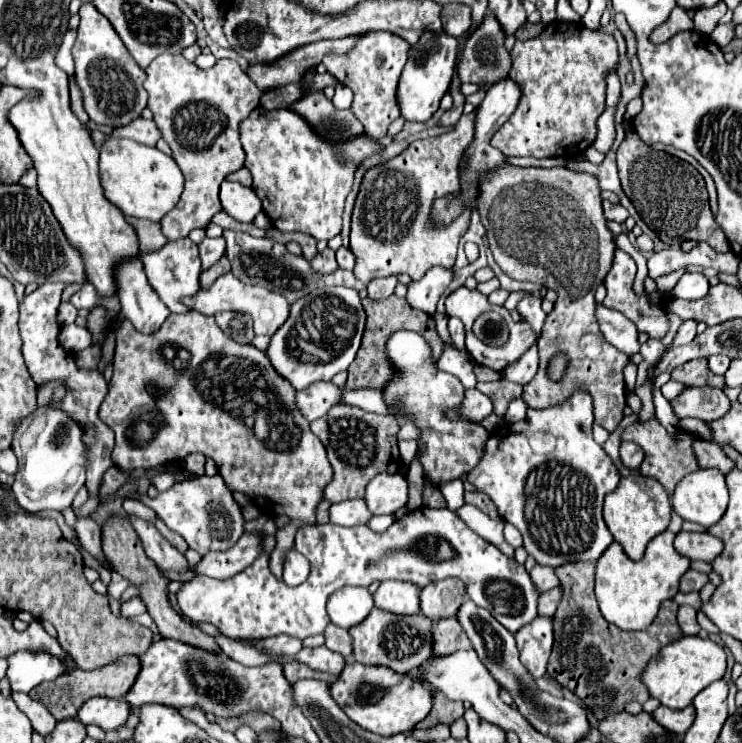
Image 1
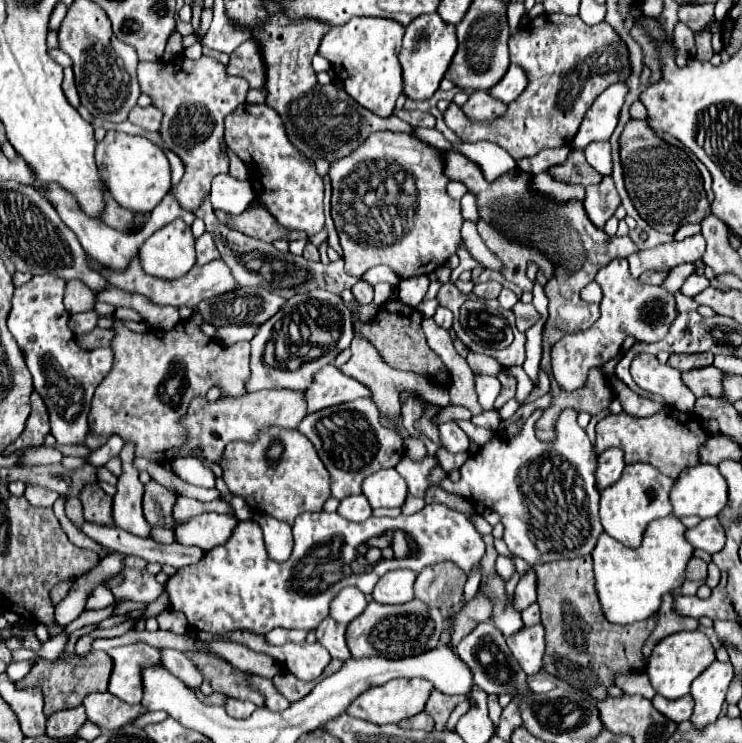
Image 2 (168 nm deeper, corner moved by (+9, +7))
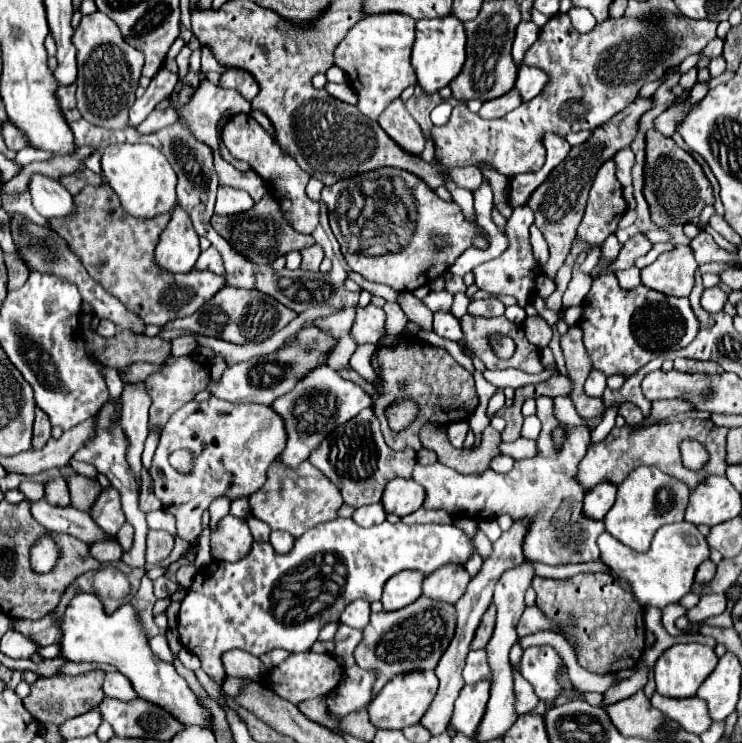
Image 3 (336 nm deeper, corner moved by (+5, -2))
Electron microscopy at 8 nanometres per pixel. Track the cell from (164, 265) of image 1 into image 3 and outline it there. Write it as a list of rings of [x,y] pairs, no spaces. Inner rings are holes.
[[[175,207],[169,225],[163,229],[159,245],[155,249],[155,261],[159,267],[171,273],[187,273],[193,269],[199,257],[199,237],[193,229],[191,217],[183,207]]]

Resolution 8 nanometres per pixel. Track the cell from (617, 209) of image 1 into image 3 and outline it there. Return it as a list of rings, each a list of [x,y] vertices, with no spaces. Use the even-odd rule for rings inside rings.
[[[609,159],[597,171],[583,219],[577,229],[577,237],[581,241],[601,245],[611,233],[615,233],[625,211],[627,205],[623,199],[623,187],[615,179],[615,161]]]

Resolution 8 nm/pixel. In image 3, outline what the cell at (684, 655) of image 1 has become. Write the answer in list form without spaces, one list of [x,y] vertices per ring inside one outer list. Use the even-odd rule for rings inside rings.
[[[677,643],[655,661],[657,693],[665,697],[693,697],[705,677],[715,669],[717,655],[713,647],[695,647],[697,643]]]

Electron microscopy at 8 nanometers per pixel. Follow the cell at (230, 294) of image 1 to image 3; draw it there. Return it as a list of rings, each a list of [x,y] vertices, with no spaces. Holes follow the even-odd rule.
[[[105,179],[97,187],[87,185],[73,197],[73,201],[75,211],[67,217],[51,219],[51,229],[67,241],[69,249],[81,259],[87,273],[101,283],[107,293],[115,295],[129,311],[135,311],[145,325],[163,327],[169,321],[193,315],[225,285],[225,277],[211,271],[191,269],[189,273],[173,275],[155,263],[153,253],[157,237],[169,223],[169,213],[161,213],[151,219],[139,219],[125,213],[115,191]]]

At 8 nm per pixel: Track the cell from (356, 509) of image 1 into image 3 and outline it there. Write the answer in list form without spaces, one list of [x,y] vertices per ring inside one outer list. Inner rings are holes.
[[[373,503],[373,505],[363,505],[359,509],[355,509],[353,513],[353,521],[359,527],[371,527],[371,525],[379,525],[385,521],[385,509],[381,503]]]

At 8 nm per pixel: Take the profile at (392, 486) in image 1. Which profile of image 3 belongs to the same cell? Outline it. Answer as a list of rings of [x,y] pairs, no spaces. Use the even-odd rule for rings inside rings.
[[[397,477],[391,483],[387,483],[381,503],[387,513],[403,517],[417,511],[423,505],[423,499],[425,499],[425,489],[419,487],[419,483],[415,483],[413,479]]]

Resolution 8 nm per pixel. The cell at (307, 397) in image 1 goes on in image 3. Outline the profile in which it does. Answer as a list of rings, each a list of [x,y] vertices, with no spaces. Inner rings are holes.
[[[209,397],[203,403],[191,401],[181,407],[163,427],[149,469],[157,499],[161,499],[165,511],[175,515],[175,535],[185,541],[195,541],[201,535],[201,517],[213,499],[227,497],[233,501],[259,491],[265,483],[269,465],[283,453],[283,447],[283,421],[267,405],[235,405]],[[177,449],[187,449],[195,455],[195,469],[191,475],[181,475],[169,465],[167,457]]]

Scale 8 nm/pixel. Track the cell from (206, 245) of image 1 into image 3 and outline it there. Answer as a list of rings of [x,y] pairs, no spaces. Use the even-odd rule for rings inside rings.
[[[209,247],[207,251],[203,251],[199,255],[199,259],[195,263],[195,269],[199,269],[199,271],[207,269],[207,271],[213,271],[217,275],[225,275],[225,267],[223,267],[223,261],[221,261],[221,255],[213,247]]]

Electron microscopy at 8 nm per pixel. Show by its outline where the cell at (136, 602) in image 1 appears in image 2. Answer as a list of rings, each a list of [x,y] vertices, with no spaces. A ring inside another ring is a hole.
[[[115,602],[115,604],[111,604],[111,606],[107,606],[107,608],[101,608],[101,610],[83,610],[83,612],[81,612],[81,616],[79,616],[75,622],[71,622],[71,624],[66,626],[64,632],[70,634],[75,632],[75,630],[81,630],[81,628],[85,628],[85,626],[99,624],[101,620],[105,620],[105,618],[113,616],[115,608],[117,608],[117,602]]]

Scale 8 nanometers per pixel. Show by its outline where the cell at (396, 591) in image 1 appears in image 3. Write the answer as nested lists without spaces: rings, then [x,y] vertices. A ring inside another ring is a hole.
[[[401,571],[399,575],[393,575],[385,587],[383,587],[383,609],[395,611],[403,609],[415,599],[421,597],[421,585],[425,575],[421,571]]]

